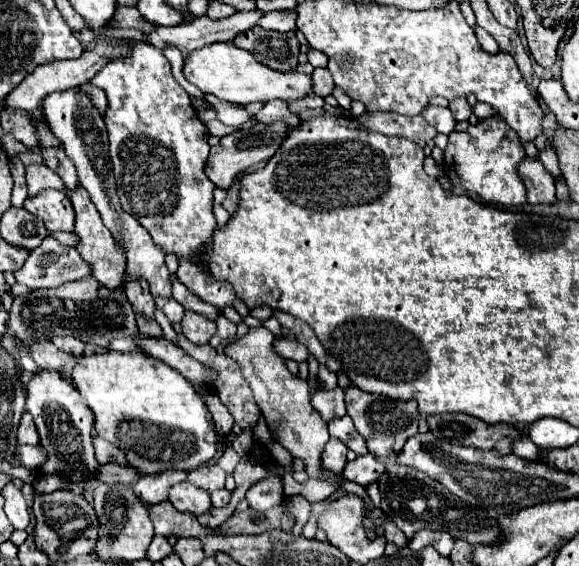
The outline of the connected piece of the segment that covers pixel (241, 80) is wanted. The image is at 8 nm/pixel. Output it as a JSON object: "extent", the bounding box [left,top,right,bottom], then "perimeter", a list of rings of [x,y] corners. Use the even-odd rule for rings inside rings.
{"extent":[183,42,313,104],"perimeter":[[[215,42],[211,46],[203,46],[199,50],[193,50],[185,56],[183,76],[201,88],[205,94],[213,94],[217,98],[223,98],[233,104],[251,104],[251,102],[269,102],[269,100],[291,100],[291,98],[303,98],[311,94],[313,82],[311,76],[301,74],[297,70],[291,72],[277,72],[263,64],[259,64],[247,50],[237,48],[231,42]]]}

